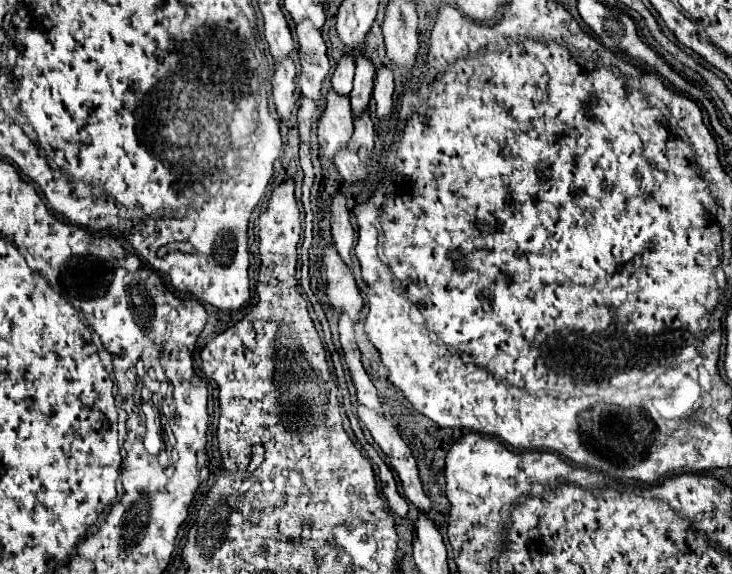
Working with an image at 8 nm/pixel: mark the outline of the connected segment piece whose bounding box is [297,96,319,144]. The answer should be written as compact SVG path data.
M301 96L301 106L297 110L297 120L299 120L299 136L301 136L301 142L305 142L305 144L309 142L311 122L313 122L317 110L319 110L319 106L313 100Z

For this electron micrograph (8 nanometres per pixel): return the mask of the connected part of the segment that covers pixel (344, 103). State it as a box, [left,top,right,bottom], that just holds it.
[319,88,353,158]

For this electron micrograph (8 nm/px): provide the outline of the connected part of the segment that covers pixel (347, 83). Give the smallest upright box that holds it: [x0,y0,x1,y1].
[331,56,355,94]

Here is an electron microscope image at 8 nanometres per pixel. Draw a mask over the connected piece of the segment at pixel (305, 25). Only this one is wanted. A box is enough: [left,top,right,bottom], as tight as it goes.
[295,20,329,100]

